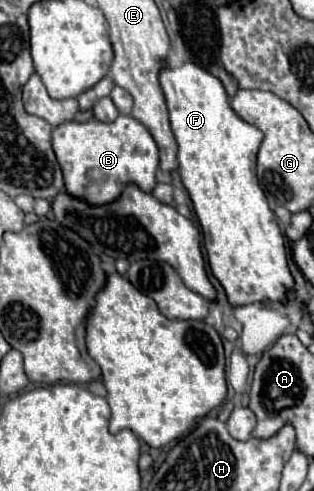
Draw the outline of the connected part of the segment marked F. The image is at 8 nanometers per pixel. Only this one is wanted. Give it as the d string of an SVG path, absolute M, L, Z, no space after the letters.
M185 61L181 67L175 69L163 67L159 73L159 83L167 101L171 129L179 145L179 153L177 153L179 173L183 185L191 195L195 213L203 229L211 271L225 287L229 303L247 305L263 299L285 301L285 291L293 287L293 277L289 273L287 257L285 257L285 241L255 175L255 161L257 161L259 145L263 141L263 133L255 125L243 121L231 109L223 83L203 67L195 65L193 61Z

